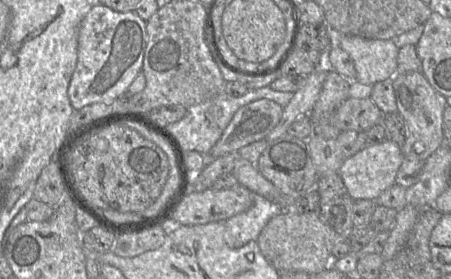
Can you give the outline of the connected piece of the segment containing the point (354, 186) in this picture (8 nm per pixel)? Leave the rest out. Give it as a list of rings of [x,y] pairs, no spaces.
[[[392,140],[366,145],[355,155],[345,158],[338,173],[352,199],[376,200],[385,190],[395,184],[396,175],[404,156],[402,146]]]

